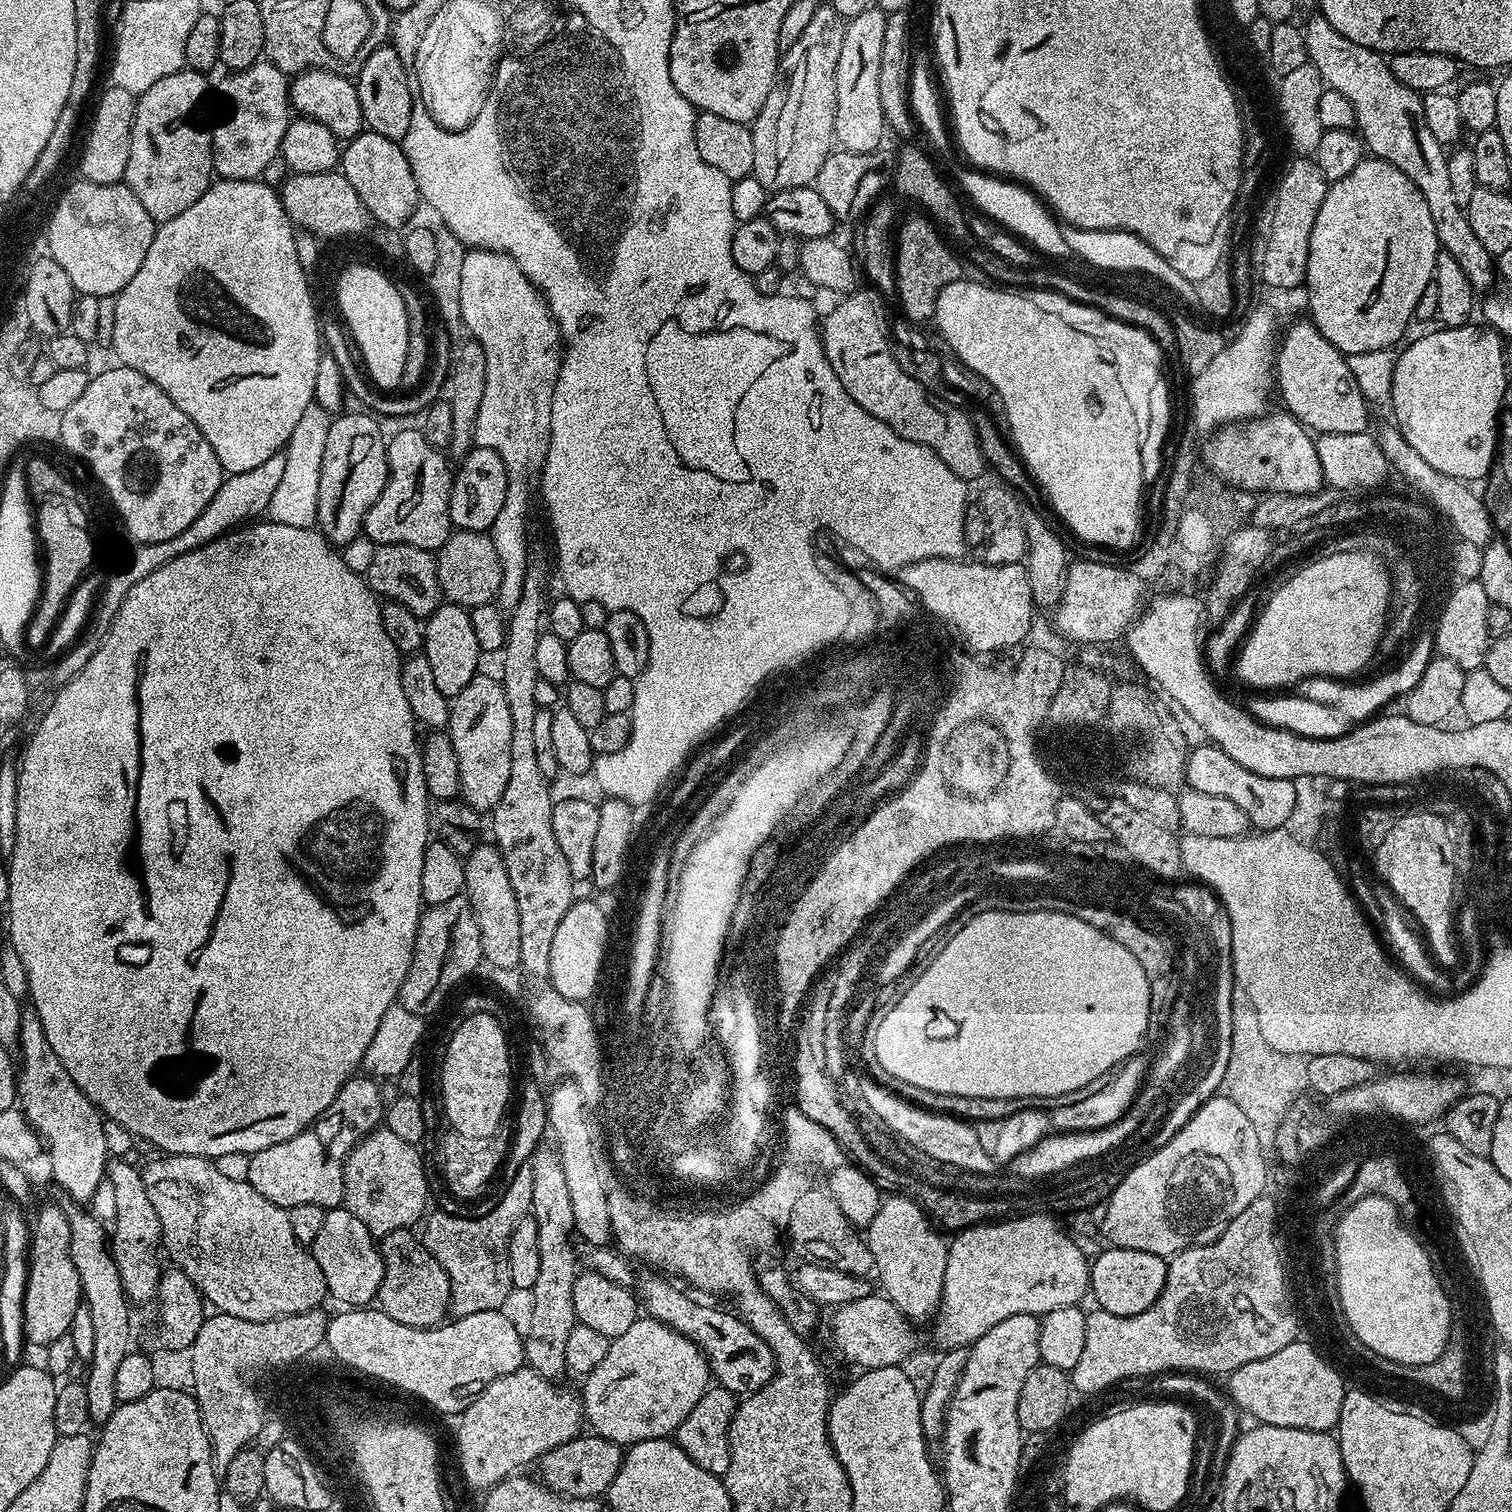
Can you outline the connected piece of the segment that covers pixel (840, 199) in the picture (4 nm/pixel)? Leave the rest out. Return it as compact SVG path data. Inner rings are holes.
M833 150L822 162L822 170L818 170L814 187L818 194L822 194L826 206L830 206L832 215L837 221L859 221L873 204L881 199L884 187L891 185L896 171L896 158L890 151L877 150L875 152L845 152Z

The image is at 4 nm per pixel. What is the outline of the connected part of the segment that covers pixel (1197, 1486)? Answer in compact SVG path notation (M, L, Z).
M1161 1373L1151 1377L1148 1384L1154 1394L1174 1394L1176 1398L1186 1396L1200 1404L1207 1412L1206 1418L1198 1422L1195 1454L1192 1460L1191 1482L1188 1484L1187 1501L1189 1505L1206 1506L1219 1495L1223 1487L1225 1466L1228 1465L1229 1454L1239 1436L1241 1422L1236 1417L1236 1408L1227 1395L1212 1386L1209 1379L1193 1373Z

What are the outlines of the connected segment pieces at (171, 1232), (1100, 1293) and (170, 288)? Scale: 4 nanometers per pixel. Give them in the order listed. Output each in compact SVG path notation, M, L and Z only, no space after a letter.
M166 1154L158 1156L158 1159L150 1161L146 1166L143 1165L141 1176L146 1185L146 1195L150 1197L154 1211L158 1213L158 1222L162 1226L162 1248L167 1259L169 1256L172 1259L171 1263L189 1276L205 1301L211 1307L212 1304L216 1307L213 1309L217 1313L225 1312L234 1318L246 1318L247 1320L273 1320L274 1318L305 1312L311 1308L318 1308L325 1303L323 1300L326 1300L328 1296L326 1278L322 1278L322 1270L318 1270L318 1262L312 1257L311 1251L305 1245L300 1244L298 1238L294 1238L294 1229L290 1226L288 1209L279 1208L274 1202L270 1202L270 1198L262 1198L262 1194L258 1194L258 1190L254 1190L254 1186L250 1186L247 1180L237 1182L229 1177L224 1177L213 1159L196 1155Z
M1115 1246L1105 1249L1105 1252L1090 1264L1090 1296L1091 1299L1096 1299L1095 1307L1112 1318L1142 1314L1142 1310L1150 1307L1158 1294L1162 1294L1168 1273L1168 1260L1158 1254L1146 1254L1146 1250L1126 1250Z
M217 179L208 187L206 194L182 210L178 218L170 218L170 222L159 225L150 242L150 250L146 250L146 258L142 258L142 266L138 266L138 274L126 282L126 286L116 296L114 321L114 338L111 351L125 368L138 370L138 374L146 374L154 386L162 389L202 430L206 442L214 450L220 467L225 473L245 472L254 470L254 466L266 462L274 453L281 451L294 433L298 420L305 413L306 408L314 402L314 378L318 378L318 362L322 355L322 324L316 317L316 304L312 301L312 292L308 289L309 273L298 262L296 249L296 232L286 210L280 201L280 193L273 185L258 180L222 180Z

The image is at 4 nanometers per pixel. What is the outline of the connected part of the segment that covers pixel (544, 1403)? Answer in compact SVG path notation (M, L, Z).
M530 1367L514 1370L514 1374L506 1374L490 1386L486 1386L470 1402L465 1412L459 1413L460 1425L456 1428L456 1456L460 1459L460 1472L464 1480L472 1488L487 1490L508 1476L519 1473L527 1464L535 1465L541 1456L545 1456L554 1446L562 1442L570 1442L581 1435L585 1423L582 1400L566 1389L556 1389L557 1385Z

